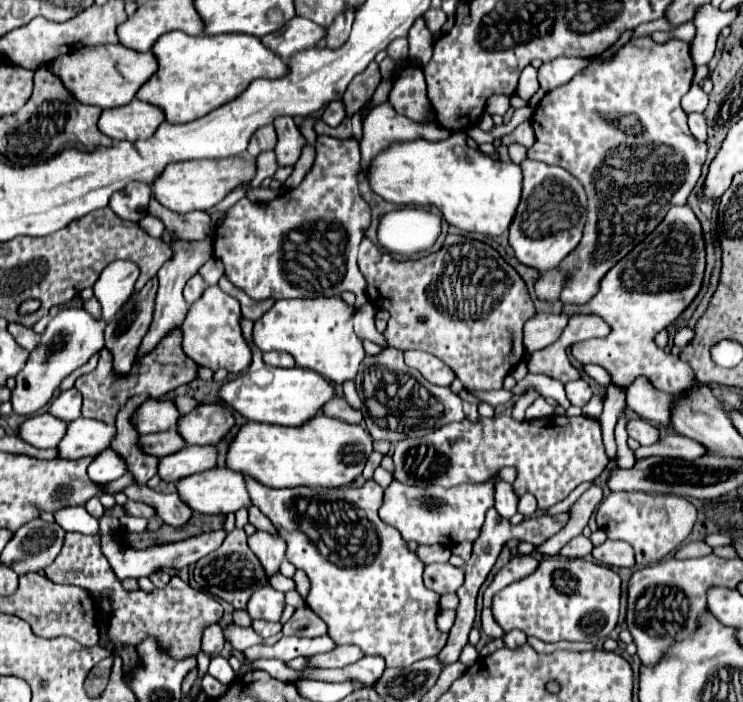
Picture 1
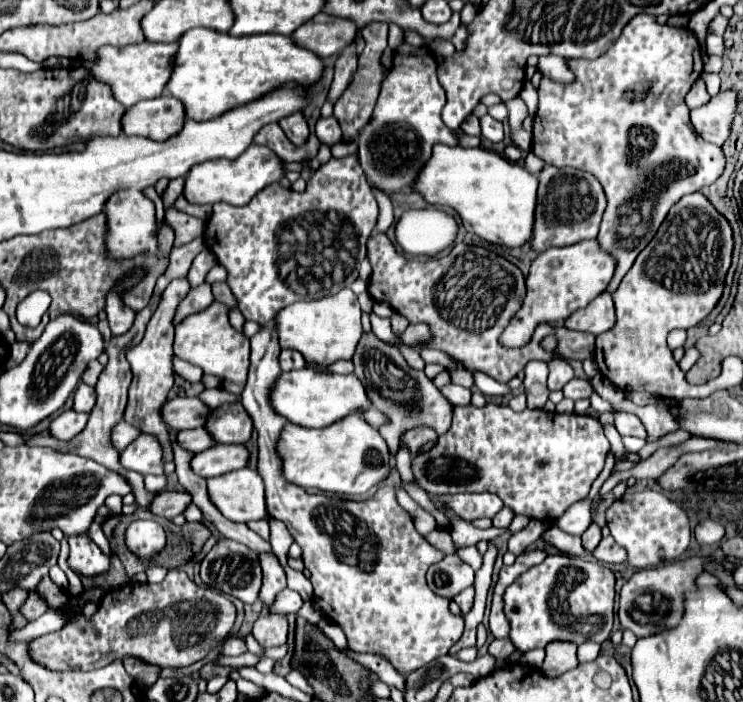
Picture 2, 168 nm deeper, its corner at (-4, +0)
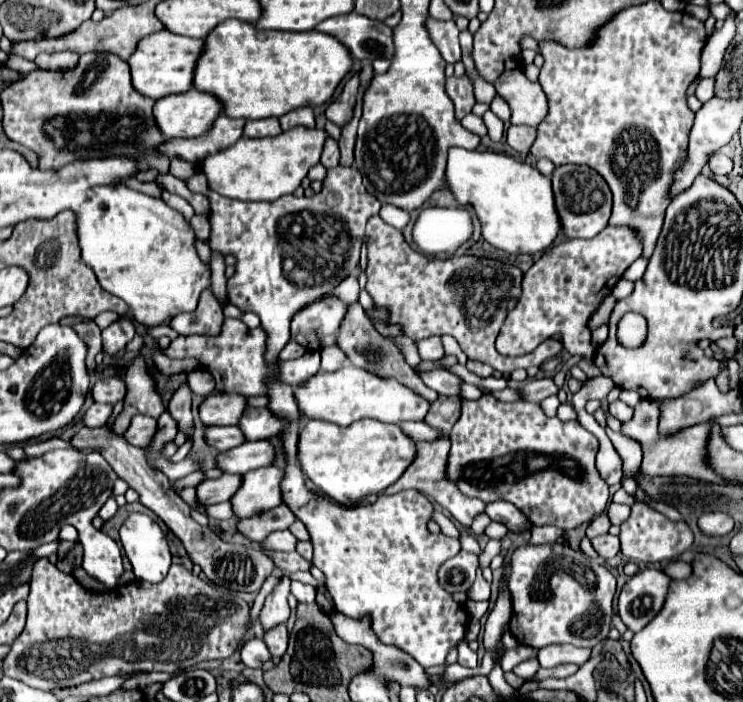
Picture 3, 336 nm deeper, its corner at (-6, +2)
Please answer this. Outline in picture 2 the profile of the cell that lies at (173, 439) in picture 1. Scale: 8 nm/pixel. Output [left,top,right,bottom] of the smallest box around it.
[175,428,213,452]

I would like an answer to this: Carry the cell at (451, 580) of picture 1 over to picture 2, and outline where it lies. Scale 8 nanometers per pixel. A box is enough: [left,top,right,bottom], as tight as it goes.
[427,554,473,598]

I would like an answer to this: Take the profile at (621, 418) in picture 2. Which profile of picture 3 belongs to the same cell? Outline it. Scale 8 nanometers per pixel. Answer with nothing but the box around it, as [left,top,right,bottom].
[609,400,633,422]

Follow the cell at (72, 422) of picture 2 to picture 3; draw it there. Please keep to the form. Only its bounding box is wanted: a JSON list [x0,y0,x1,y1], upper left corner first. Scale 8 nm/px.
[83,404,113,426]

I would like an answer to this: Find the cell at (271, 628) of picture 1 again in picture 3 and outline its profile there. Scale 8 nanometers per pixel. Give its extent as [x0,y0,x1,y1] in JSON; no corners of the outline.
[265,624,289,660]

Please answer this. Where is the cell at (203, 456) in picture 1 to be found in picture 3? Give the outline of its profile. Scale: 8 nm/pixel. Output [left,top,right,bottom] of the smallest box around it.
[219,440,275,474]

